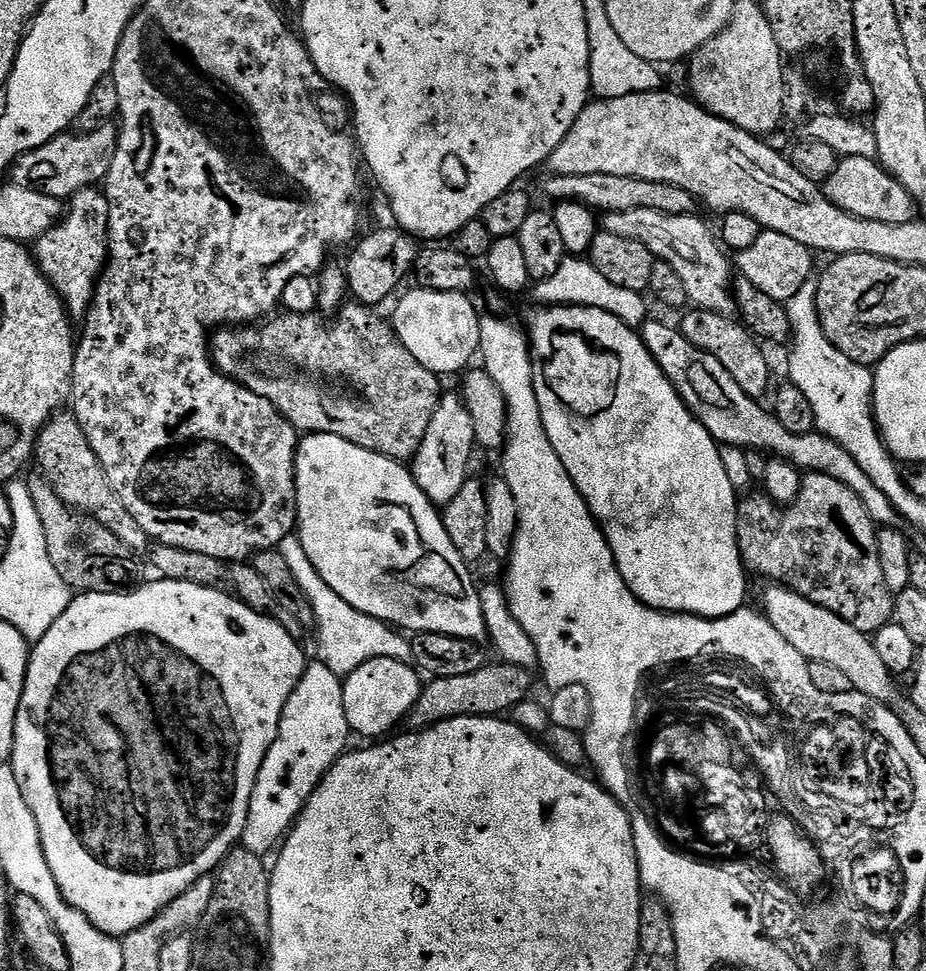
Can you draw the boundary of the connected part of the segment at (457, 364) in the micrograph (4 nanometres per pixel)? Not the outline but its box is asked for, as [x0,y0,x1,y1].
[390,286,481,374]

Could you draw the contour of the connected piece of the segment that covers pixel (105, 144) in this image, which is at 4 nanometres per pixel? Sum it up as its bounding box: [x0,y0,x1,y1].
[10,122,120,198]

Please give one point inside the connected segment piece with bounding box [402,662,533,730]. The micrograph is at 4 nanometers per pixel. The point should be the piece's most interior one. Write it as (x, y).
(495, 689)

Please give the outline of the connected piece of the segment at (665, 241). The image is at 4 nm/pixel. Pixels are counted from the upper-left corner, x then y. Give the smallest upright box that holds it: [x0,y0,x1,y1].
[602,210,736,316]

